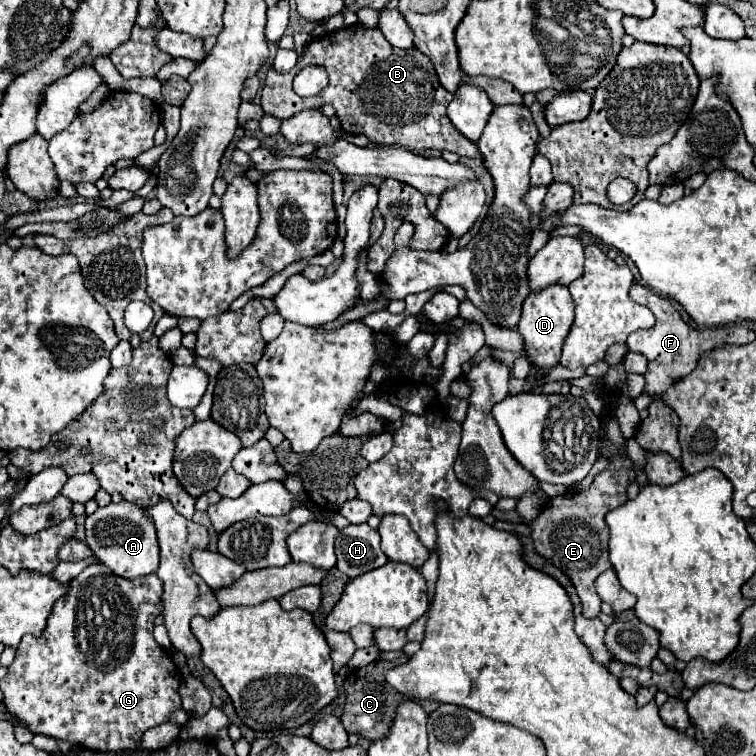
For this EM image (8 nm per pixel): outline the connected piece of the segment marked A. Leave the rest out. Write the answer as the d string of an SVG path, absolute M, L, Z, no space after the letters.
M123 499L121 503L99 507L93 515L87 515L85 519L85 537L93 555L119 577L135 579L147 573L155 573L159 567L159 543L155 535L155 525L145 509L137 503L129 503Z

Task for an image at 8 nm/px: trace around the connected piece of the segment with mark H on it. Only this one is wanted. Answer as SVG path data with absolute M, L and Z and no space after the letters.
M367 523L349 525L341 529L335 541L335 555L335 567L351 579L371 569L377 569L389 561L379 547L379 533Z

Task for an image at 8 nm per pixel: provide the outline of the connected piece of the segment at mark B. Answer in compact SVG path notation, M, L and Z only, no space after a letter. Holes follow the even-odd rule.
M359 23L351 25L351 27L343 27L341 31L335 31L335 33L327 33L321 39L309 41L305 47L303 59L289 73L281 75L281 73L275 73L273 69L267 71L267 81L261 91L263 111L277 119L287 119L303 109L319 109L321 105L331 103L337 111L343 133L365 135L371 143L401 145L409 151L413 151L413 149L439 149L439 151L447 149L457 155L475 157L475 155L479 155L477 145L471 143L465 135L459 135L459 131L455 131L451 119L447 117L447 103L451 103L451 99L453 99L453 95L441 87L435 67L427 59L427 55L423 55L415 47L413 49L397 49L383 37L381 29L377 29L377 27L369 29ZM307 65L323 67L329 73L329 85L319 95L303 99L293 91L293 77Z

